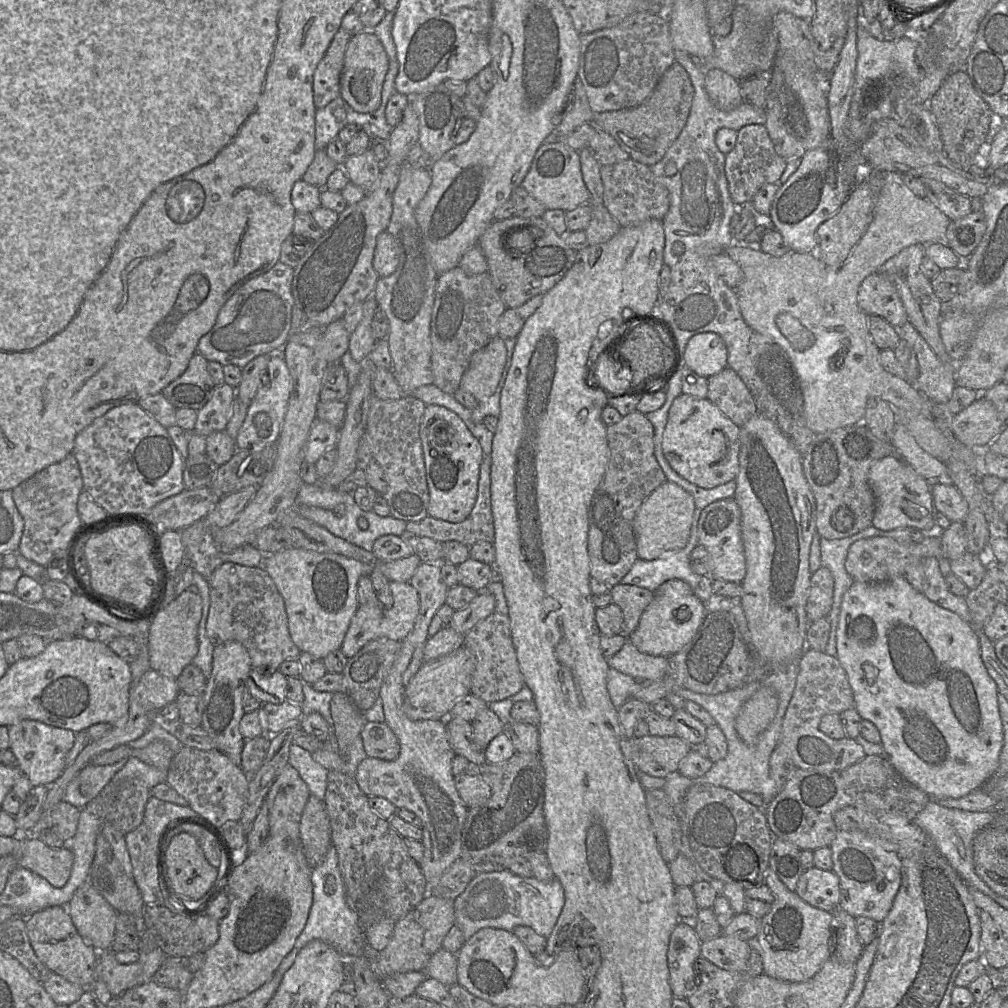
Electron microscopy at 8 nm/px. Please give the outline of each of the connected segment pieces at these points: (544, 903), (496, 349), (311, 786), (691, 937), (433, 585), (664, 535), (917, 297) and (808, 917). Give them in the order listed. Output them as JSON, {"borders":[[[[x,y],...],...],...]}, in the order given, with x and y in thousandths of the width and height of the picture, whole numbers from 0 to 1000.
{"borders":[[[[504,862],[472,867],[461,883],[450,892],[451,917],[464,933],[478,921],[508,924],[513,919],[527,920],[534,928],[544,931],[560,899],[560,884],[553,871],[536,874],[517,870]]],[[[493,332],[468,352],[455,385],[465,389],[473,397],[486,394],[493,386],[502,357],[500,336]]],[[[291,737],[287,741],[286,758],[296,766],[304,777],[308,789],[320,795],[324,782],[325,764],[311,754],[307,745]]],[[[674,914],[666,927],[662,944],[669,989],[682,991],[691,982],[689,954],[695,948],[695,937],[689,921]]],[[[418,559],[406,577],[416,590],[416,608],[410,624],[398,636],[398,644],[376,687],[381,716],[393,729],[397,746],[394,752],[388,755],[363,751],[356,757],[351,772],[364,791],[382,792],[394,803],[406,804],[416,811],[419,816],[418,835],[421,846],[415,857],[428,879],[456,851],[457,827],[464,802],[451,782],[447,766],[451,747],[444,735],[441,715],[408,714],[400,705],[403,682],[421,658],[426,620],[435,604],[442,599],[445,584],[438,575],[436,559]]],[[[661,477],[652,483],[637,498],[628,516],[633,554],[649,556],[663,547],[679,544],[685,532],[688,506],[687,491],[672,480]]],[[[908,242],[897,246],[880,258],[870,271],[878,273],[887,282],[899,308],[901,319],[907,323],[929,353],[949,367],[949,361],[943,358],[938,348],[932,329],[936,302],[928,293],[924,279],[916,272],[914,267],[916,256],[919,254],[918,244],[916,242]]],[[[766,862],[760,866],[759,877],[768,888],[768,896],[764,905],[755,912],[751,930],[745,936],[756,948],[760,967],[782,974],[799,974],[809,968],[827,946],[826,904],[818,904],[799,895],[789,884],[783,883]]]]}

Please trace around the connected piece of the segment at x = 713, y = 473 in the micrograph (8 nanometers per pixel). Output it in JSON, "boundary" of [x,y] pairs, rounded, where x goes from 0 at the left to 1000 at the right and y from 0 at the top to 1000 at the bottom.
{"boundary":[[[676,391],[663,409],[657,446],[667,465],[690,482],[705,485],[729,476],[733,468],[734,424],[701,395]]]}

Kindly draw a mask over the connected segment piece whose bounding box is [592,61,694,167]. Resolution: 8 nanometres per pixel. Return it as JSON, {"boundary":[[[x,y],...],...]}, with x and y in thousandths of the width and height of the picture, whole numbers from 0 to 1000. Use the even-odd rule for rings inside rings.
{"boundary":[[[670,61],[637,103],[629,107],[592,112],[587,122],[605,133],[626,158],[645,166],[657,158],[677,130],[684,115],[688,96],[688,86],[684,73]]]}

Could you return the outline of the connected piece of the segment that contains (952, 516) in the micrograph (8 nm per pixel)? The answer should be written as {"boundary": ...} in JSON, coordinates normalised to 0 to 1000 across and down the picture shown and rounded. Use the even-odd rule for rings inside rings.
{"boundary":[[[930,478],[924,481],[926,501],[943,518],[955,518],[960,509],[960,499],[947,482]]]}

